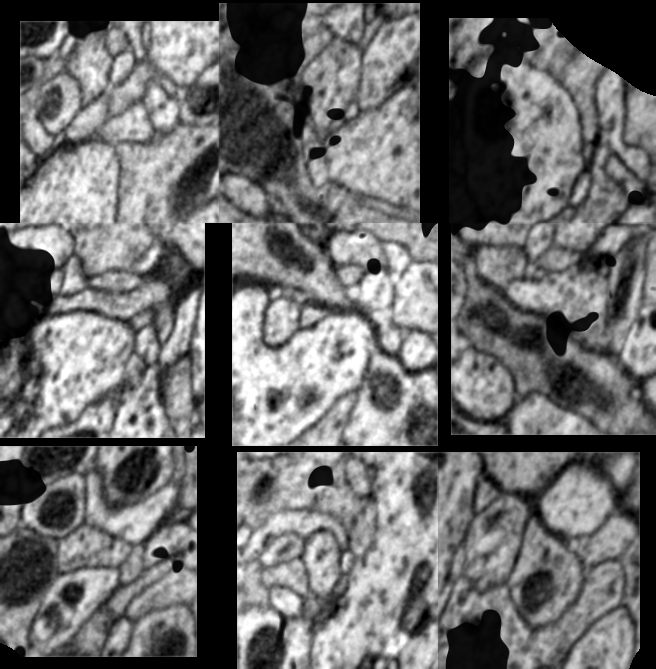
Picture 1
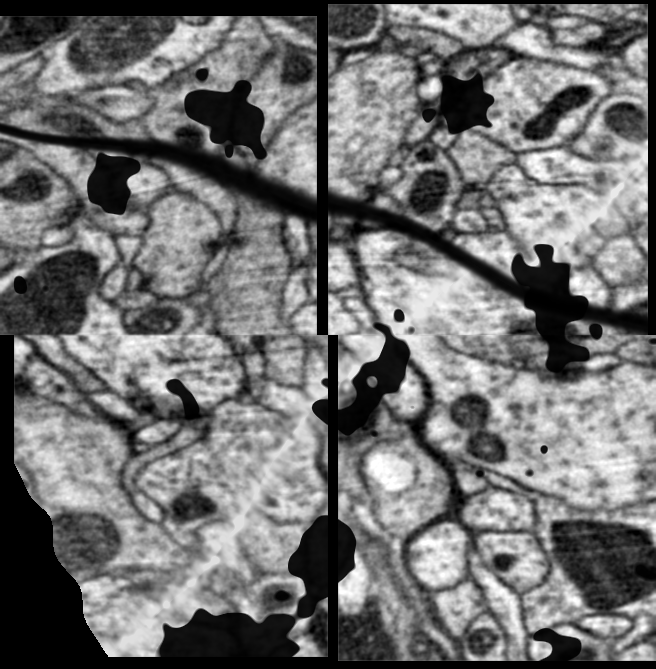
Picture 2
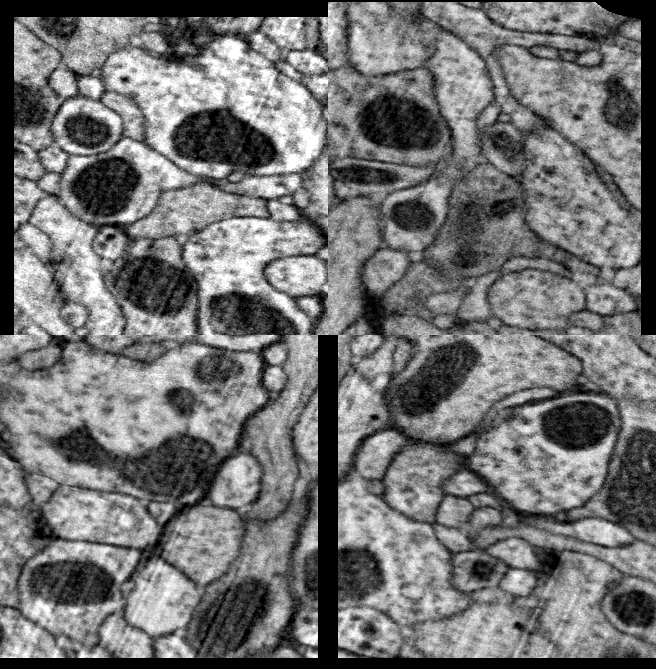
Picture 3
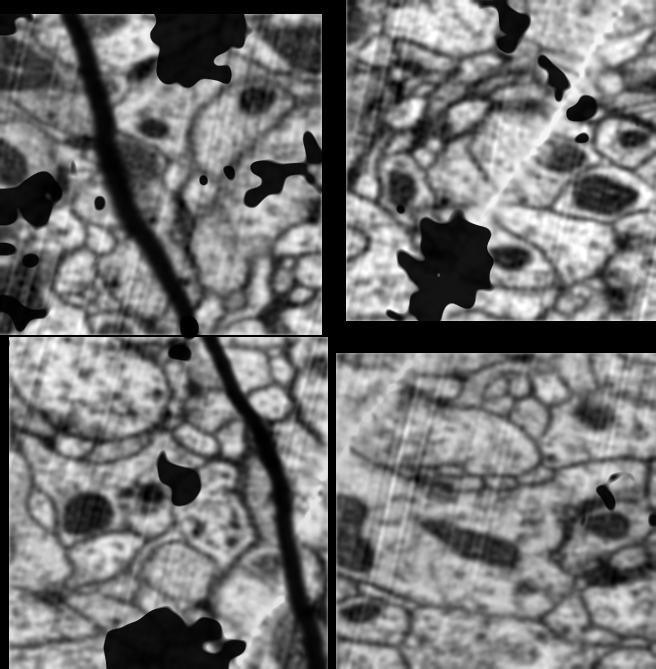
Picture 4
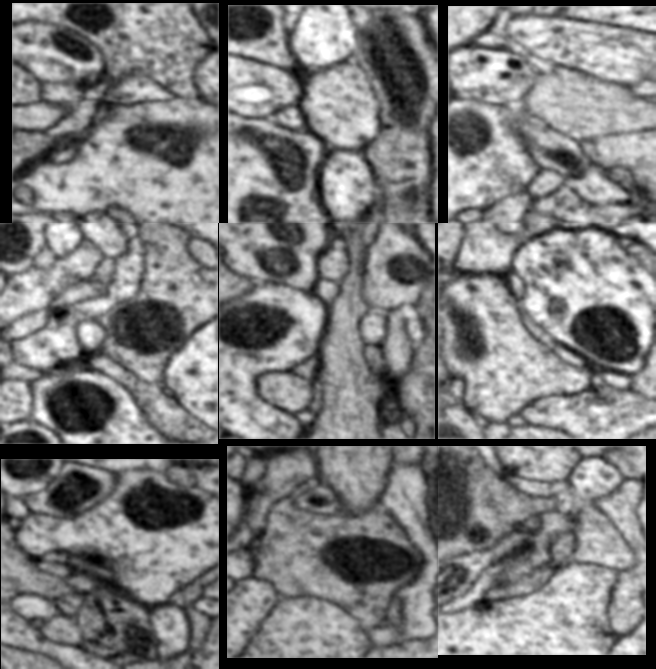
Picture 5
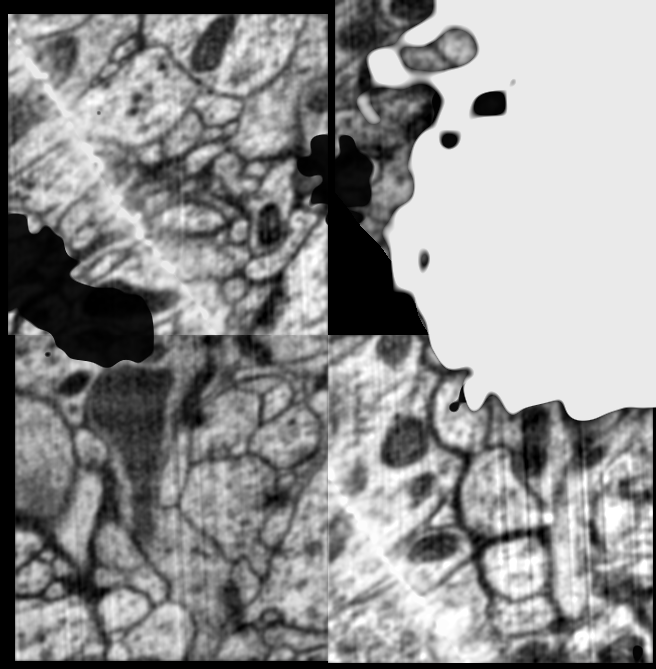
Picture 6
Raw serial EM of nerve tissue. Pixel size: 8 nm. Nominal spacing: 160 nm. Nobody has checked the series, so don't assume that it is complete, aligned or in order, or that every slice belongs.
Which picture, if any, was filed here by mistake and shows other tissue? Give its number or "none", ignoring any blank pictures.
none

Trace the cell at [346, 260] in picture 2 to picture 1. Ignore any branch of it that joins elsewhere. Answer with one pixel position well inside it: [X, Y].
[375, 292]

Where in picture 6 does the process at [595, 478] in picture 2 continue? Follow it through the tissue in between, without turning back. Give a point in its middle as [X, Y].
[371, 483]

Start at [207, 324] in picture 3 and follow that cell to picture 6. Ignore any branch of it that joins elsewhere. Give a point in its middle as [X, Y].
[308, 322]

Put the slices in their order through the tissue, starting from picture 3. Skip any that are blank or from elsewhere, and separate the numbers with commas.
3, 5, 1, 6, 4, 2

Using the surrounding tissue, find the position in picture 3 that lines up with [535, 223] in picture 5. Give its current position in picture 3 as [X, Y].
[469, 499]

